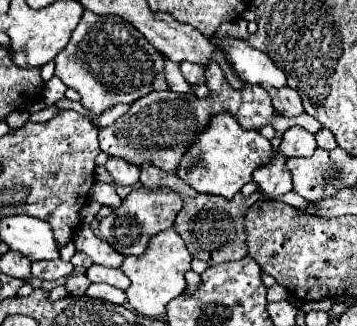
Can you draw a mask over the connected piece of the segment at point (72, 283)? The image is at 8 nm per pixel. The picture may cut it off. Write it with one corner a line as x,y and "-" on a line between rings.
71,275
71,277
67,277
65,287
67,287
69,295
79,297
79,295
83,295
83,293
85,293
85,289
87,289
87,285
89,285
89,283
91,283
91,281
89,281
85,275

